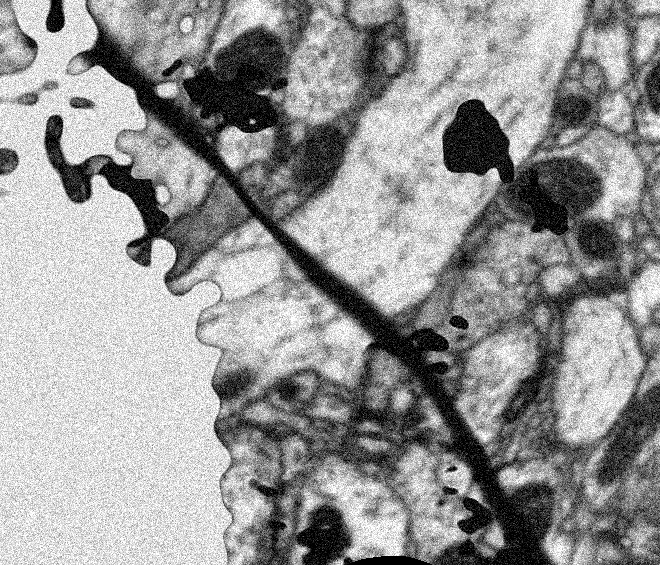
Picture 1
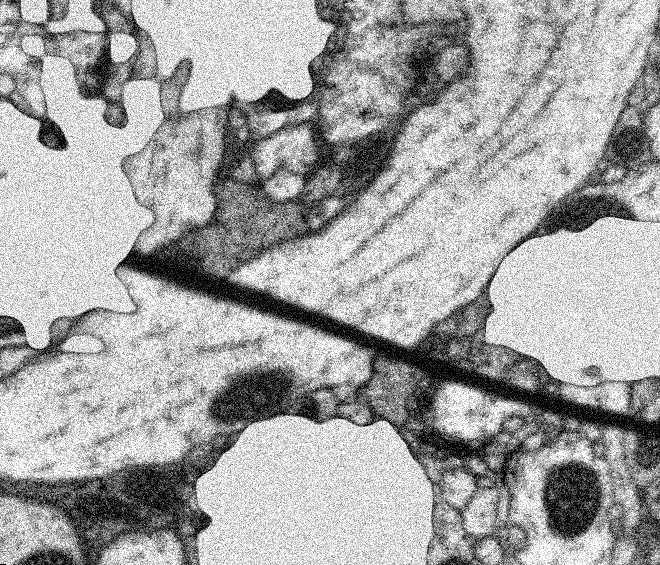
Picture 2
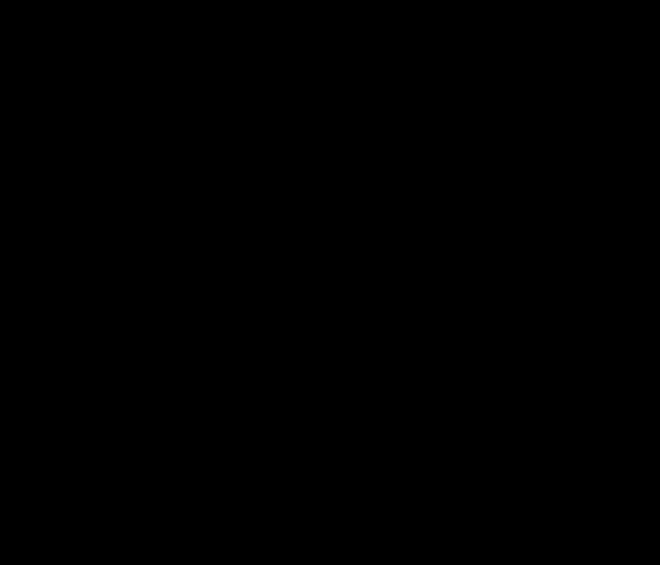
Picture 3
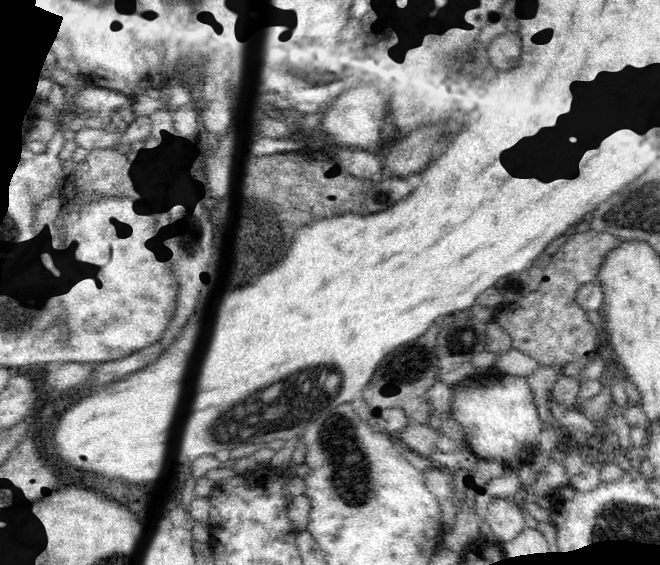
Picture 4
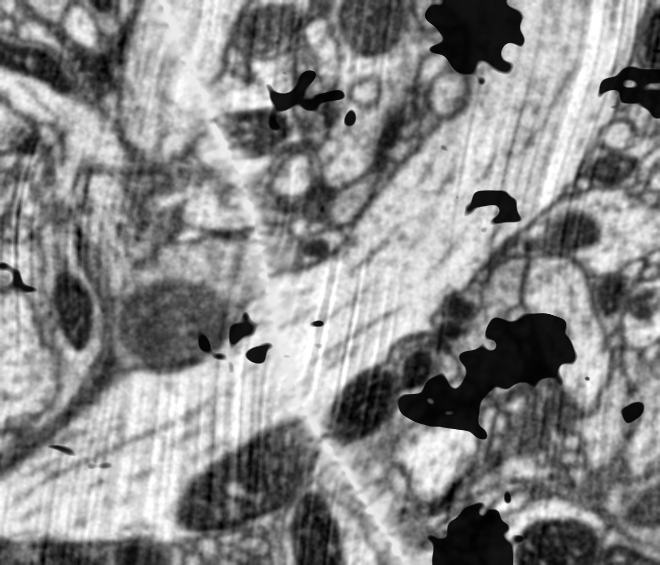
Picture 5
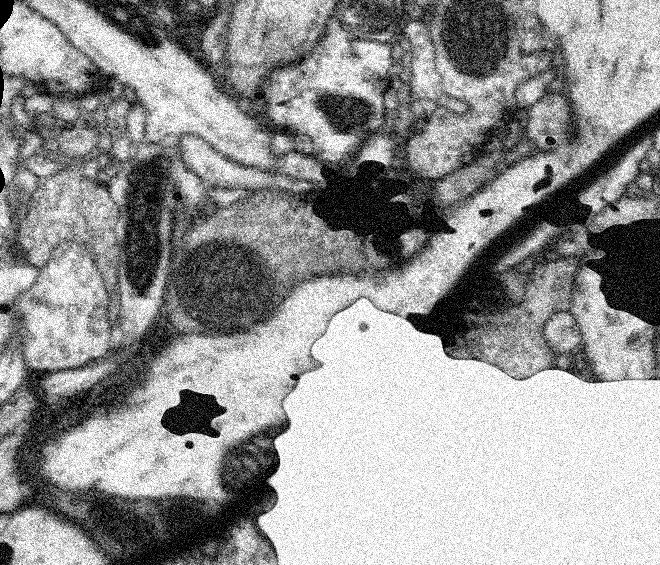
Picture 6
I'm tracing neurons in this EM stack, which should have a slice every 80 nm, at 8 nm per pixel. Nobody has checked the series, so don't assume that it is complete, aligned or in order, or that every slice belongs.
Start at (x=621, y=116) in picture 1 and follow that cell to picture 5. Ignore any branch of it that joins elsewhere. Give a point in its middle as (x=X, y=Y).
(x=617, y=136)

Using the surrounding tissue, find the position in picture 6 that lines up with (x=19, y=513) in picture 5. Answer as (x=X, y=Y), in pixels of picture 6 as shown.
(x=68, y=466)

